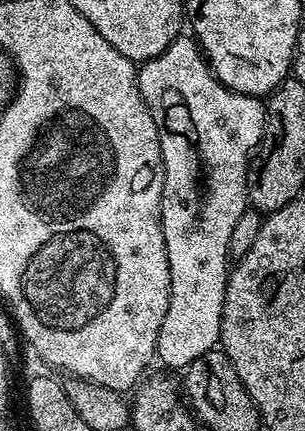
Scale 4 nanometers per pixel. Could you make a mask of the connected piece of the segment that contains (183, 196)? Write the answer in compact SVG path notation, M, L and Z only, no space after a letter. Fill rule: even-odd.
M178 37L165 51L158 53L158 57L147 59L146 62L139 64L136 76L142 97L154 117L154 125L160 134L160 148L164 162L164 188L162 189L160 220L164 230L168 268L170 269L170 297L168 298L166 317L162 317L162 329L158 329L155 358L161 359L168 367L180 367L179 369L186 369L191 363L198 361L198 357L202 357L207 351L213 350L219 344L222 305L226 297L226 285L230 274L230 233L234 233L234 224L238 222L238 217L242 217L242 213L249 210L250 207L248 202L248 169L256 148L260 146L260 140L264 138L264 117L266 114L265 104L257 96L243 95L225 87L212 72L210 64L195 38L184 38Z

